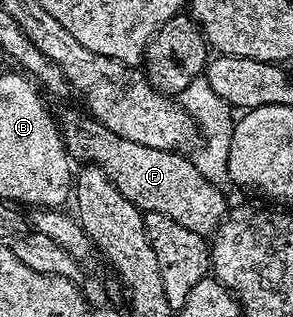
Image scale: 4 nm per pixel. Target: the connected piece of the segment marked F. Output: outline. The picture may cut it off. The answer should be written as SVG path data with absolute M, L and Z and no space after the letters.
M68 114L64 119L61 117L58 122L64 147L77 163L80 161L80 164L97 166L111 180L114 188L122 196L126 196L126 200L130 200L130 204L134 204L140 211L166 216L174 220L174 224L182 224L182 228L201 236L211 236L216 233L216 227L224 219L230 206L229 203L224 203L224 196L219 191L221 189L198 172L196 163L191 157L174 150L146 148L146 144L134 144L134 140L122 140L122 136L110 132L110 128L106 128L95 118L80 114Z

